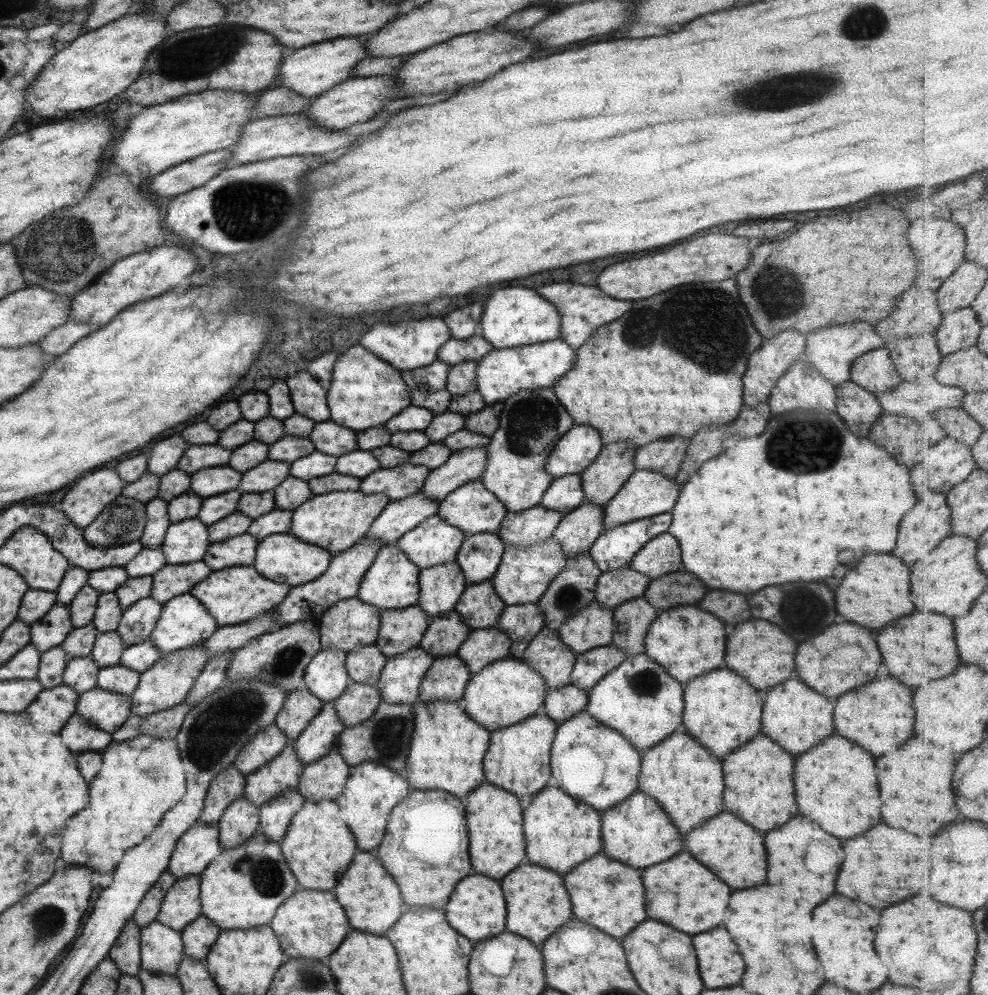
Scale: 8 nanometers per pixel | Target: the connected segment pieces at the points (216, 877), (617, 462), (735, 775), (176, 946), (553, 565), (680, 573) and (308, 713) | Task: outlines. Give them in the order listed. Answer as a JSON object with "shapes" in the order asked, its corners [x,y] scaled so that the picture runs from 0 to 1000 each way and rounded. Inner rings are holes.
{"shapes":[[[[259,836],[236,852],[224,851],[224,858],[201,876],[202,919],[224,936],[270,930],[282,909],[302,893],[282,848]]],[[[635,444],[609,447],[602,462],[586,477],[592,505],[612,509],[622,498],[642,473],[644,449]]],[[[768,736],[732,762],[732,806],[736,814],[768,836],[795,828],[807,816],[803,804],[803,762]]],[[[155,925],[142,935],[142,973],[178,981],[184,953],[182,937]]],[[[559,541],[531,550],[511,550],[505,570],[497,581],[500,595],[513,609],[541,606],[571,571],[573,563],[568,550]]],[[[689,571],[673,579],[658,582],[650,601],[668,615],[679,613],[685,608],[704,608],[713,597],[712,586]]],[[[308,690],[296,694],[287,703],[284,715],[278,720],[277,728],[291,743],[299,744],[321,717],[326,706],[316,699]]]]}

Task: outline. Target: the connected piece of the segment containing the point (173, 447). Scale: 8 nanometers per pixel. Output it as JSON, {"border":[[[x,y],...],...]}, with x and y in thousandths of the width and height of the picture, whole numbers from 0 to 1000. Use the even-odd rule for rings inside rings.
{"border":[[[176,436],[158,444],[149,458],[148,473],[163,479],[168,474],[178,470],[190,446],[182,436]]]}

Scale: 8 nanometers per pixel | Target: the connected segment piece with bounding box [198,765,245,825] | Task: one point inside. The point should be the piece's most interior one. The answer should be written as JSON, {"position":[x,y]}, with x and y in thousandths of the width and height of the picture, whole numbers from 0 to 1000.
{"position":[230,790]}

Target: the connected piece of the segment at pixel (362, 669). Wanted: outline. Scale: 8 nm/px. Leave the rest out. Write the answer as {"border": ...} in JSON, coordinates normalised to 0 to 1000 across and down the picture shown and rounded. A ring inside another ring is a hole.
{"border":[[[378,647],[350,655],[348,668],[356,684],[381,689],[390,665],[391,659]]]}

